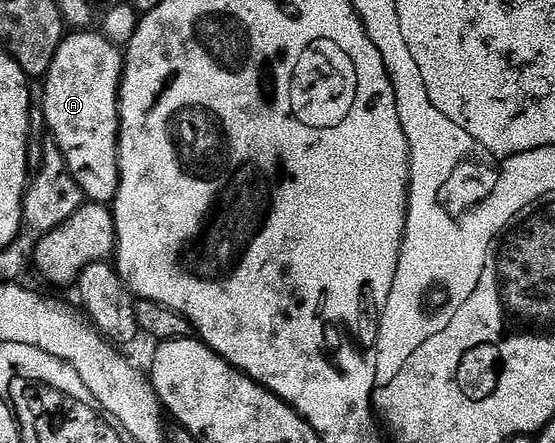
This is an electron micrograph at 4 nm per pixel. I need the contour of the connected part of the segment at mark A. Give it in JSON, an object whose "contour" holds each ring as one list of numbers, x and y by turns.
{"contour":[[74,31,63,36,56,59,44,78,44,115,51,138,58,140,57,152,66,160,70,174,80,183,83,198,90,203,110,203,118,193,118,99,122,87,124,53,101,32]]}

